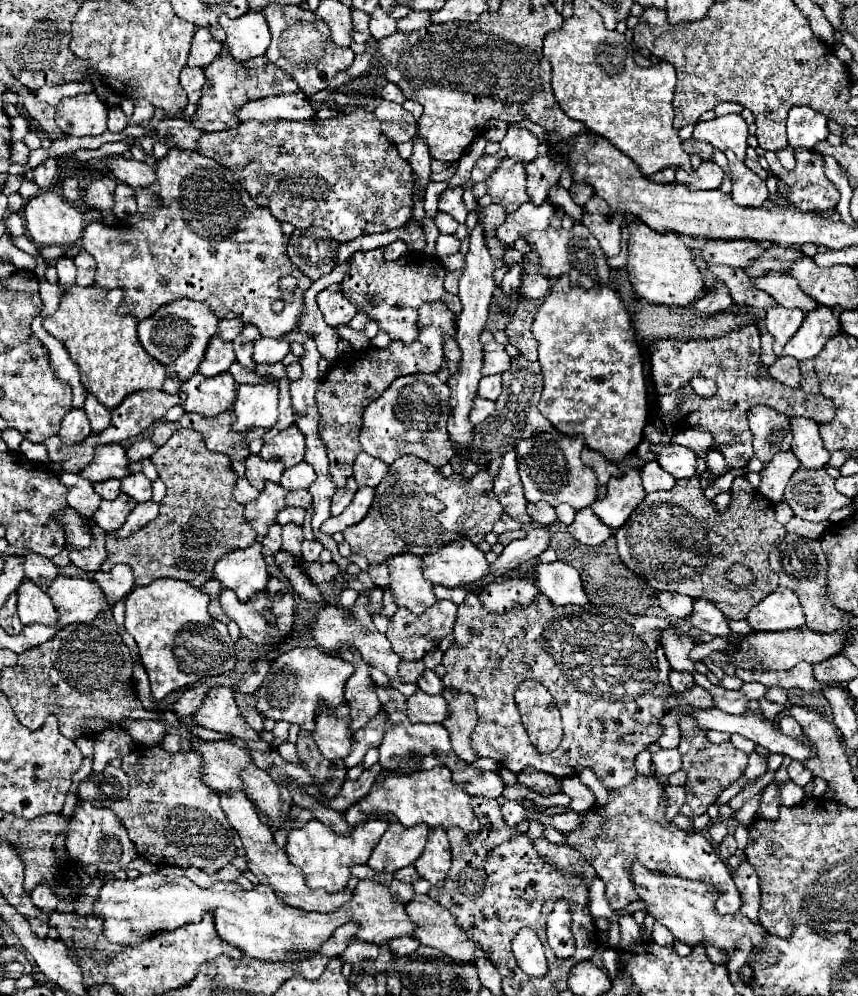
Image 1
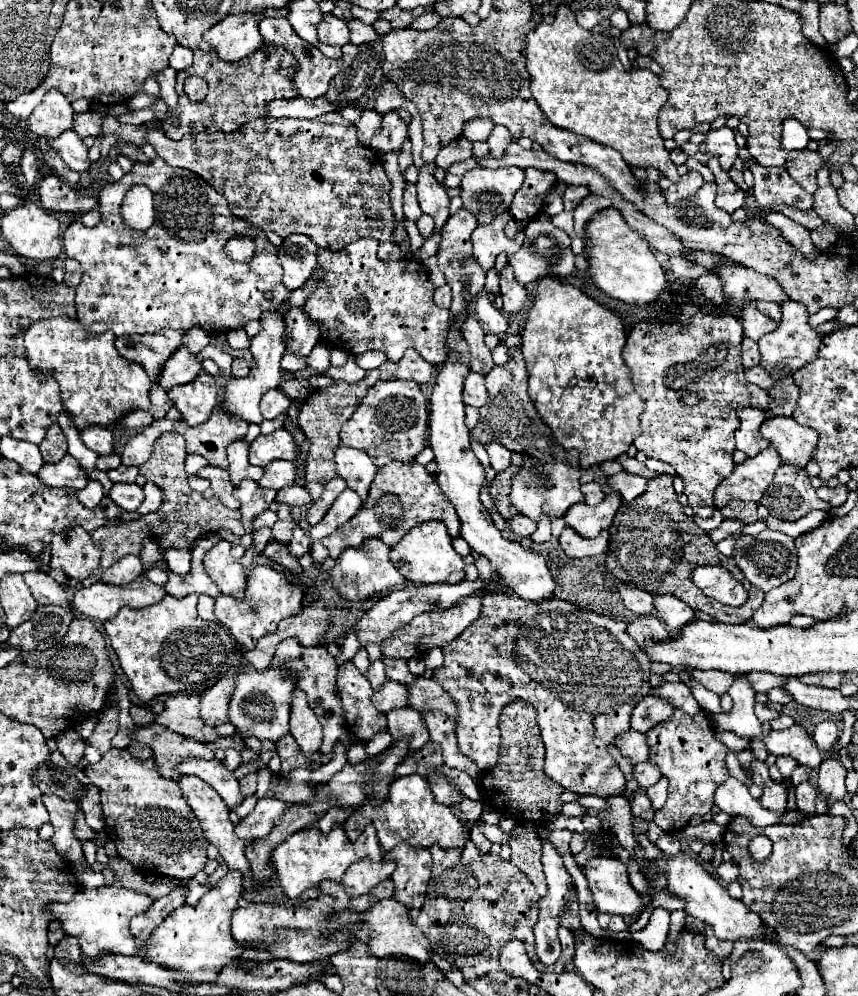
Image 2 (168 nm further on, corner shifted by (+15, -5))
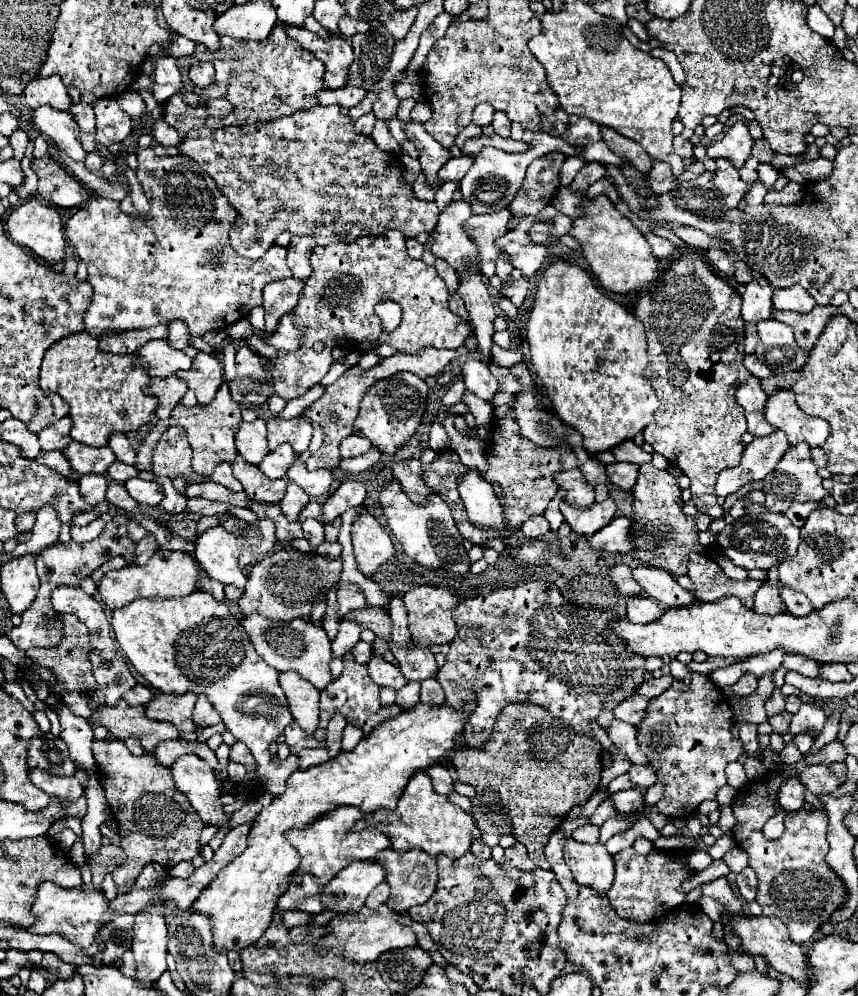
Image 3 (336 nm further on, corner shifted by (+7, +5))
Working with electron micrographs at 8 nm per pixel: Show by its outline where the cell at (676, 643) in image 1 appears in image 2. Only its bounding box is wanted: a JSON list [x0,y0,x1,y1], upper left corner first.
[626,614,670,644]

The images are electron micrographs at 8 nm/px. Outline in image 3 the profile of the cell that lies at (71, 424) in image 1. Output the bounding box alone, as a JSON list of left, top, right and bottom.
[38,416,72,450]

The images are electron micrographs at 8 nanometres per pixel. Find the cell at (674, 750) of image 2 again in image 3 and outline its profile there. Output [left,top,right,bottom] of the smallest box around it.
[638,674,744,820]

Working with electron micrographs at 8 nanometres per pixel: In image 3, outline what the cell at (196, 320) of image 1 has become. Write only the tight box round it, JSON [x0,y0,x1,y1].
[99,324,168,354]

